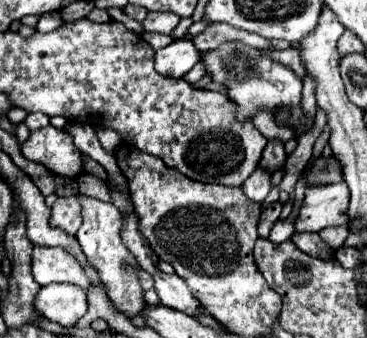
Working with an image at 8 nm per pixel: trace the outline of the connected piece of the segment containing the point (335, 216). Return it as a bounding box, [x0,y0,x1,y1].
[295,182,349,232]

